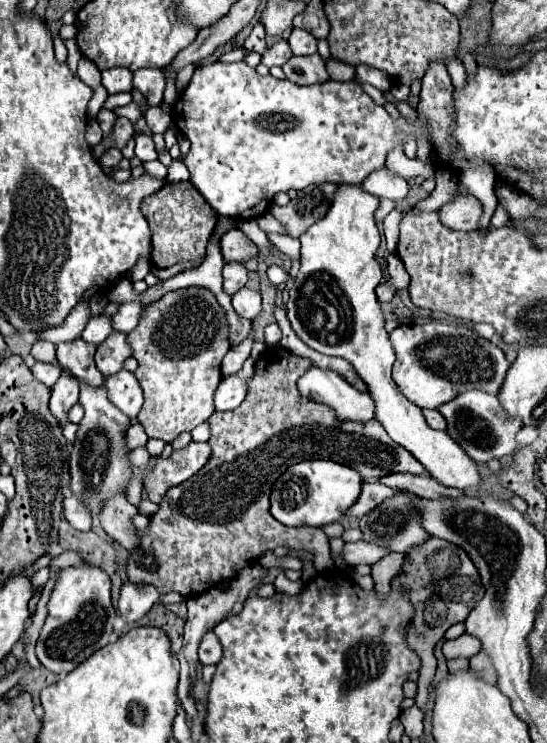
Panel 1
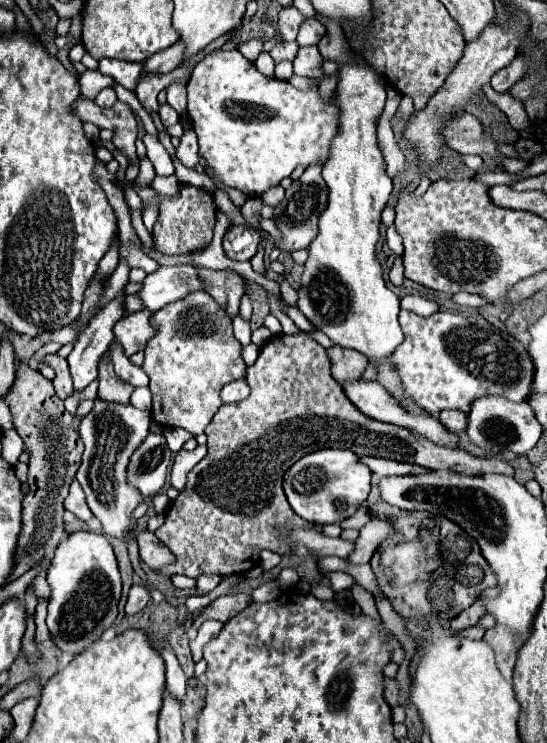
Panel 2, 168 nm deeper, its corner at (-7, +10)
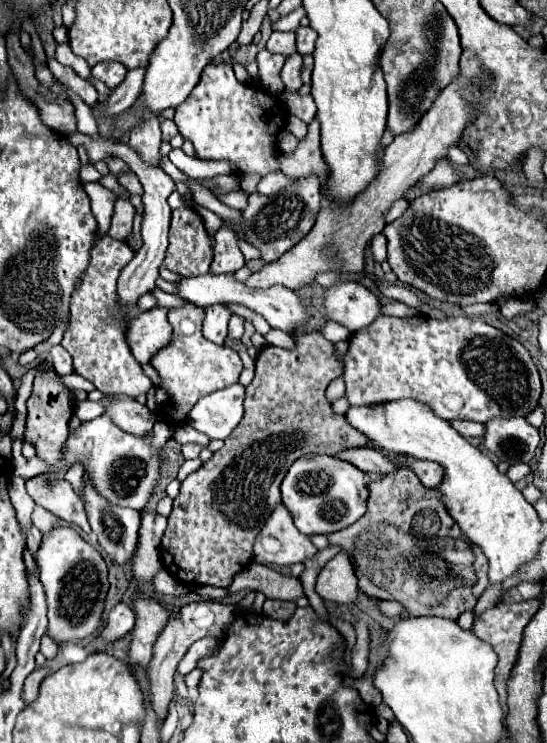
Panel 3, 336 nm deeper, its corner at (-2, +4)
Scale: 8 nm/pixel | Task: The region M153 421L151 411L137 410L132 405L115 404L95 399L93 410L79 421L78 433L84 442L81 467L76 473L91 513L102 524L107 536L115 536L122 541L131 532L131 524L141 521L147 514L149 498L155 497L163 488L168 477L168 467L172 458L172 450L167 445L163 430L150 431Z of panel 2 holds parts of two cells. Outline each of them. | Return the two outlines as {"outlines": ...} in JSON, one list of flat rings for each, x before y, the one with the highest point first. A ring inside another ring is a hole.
{"outlines":[[[99,398,95,399,93,410,79,421,78,433,84,442,84,452,81,467,78,468,76,473,76,480,86,495,86,502,89,509,91,509,91,513,100,520,103,532,107,536,115,536,114,538,119,538,122,541,132,530,129,526,131,524,134,526,132,514,141,498,138,491,130,487,129,483,126,483,126,465,128,465,134,449,137,449,138,445,148,436,152,421,153,418,149,410,137,410,132,405,109,403]],[[163,430,150,431,145,440,131,454,128,465,126,465,126,483,129,483,130,487,141,495,140,503,132,514,135,523,141,521,144,518,143,516,147,514,149,498,155,497,163,488,169,475,168,467,170,466,171,458,172,450,167,445,167,439,164,436]]]}

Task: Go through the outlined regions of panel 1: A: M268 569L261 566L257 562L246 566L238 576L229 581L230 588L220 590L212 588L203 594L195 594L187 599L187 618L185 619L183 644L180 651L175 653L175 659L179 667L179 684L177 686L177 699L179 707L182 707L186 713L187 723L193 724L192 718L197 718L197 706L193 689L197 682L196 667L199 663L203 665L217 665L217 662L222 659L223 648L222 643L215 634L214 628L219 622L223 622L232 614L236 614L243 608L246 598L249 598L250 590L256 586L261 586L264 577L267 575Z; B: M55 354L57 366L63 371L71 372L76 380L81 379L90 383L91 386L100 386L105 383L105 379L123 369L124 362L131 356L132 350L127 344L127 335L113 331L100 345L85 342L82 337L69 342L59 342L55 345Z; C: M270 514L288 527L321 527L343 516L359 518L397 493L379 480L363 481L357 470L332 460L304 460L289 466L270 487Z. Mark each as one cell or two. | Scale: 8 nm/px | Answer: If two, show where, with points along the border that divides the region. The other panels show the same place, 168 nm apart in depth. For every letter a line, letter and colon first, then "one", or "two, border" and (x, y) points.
A: two, border (212, 629), (199, 641), (196, 651), (199, 662)
B: two, border (97, 345), (93, 360), (95, 367), (104, 379)
C: two, border (363, 481), (357, 497), (343, 512), (344, 515)

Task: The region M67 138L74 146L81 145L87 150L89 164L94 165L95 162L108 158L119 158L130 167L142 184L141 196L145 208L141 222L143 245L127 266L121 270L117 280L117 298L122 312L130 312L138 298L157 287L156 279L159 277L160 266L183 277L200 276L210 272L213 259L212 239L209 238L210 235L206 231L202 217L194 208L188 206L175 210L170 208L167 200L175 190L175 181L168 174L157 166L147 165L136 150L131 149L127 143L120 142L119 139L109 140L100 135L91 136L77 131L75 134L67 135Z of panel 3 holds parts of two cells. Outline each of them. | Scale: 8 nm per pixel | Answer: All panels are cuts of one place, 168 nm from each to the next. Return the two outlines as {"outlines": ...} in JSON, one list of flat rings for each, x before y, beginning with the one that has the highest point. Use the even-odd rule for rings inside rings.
{"outlines":[[[77,131,75,134,67,135,67,138,74,146,78,147,81,145,87,150,89,164,94,165,95,162,108,158,119,158,119,160,123,160,130,167,130,170,142,184,143,193,141,196,145,208,141,222,143,245,140,251,128,262,127,266,121,270,117,280,119,307,122,308,124,313,130,312,133,306,136,305,138,298,157,287,158,269,160,269,160,266,163,266,165,252,169,246,172,208,170,208,167,200,169,200,169,197,175,190,175,181,159,167,147,165,141,159,140,154,137,154,136,150,131,149,127,143,120,142,119,139,109,140,108,138,102,138,100,135,91,136]],[[182,206,172,210,171,226,169,228,169,246,166,249,163,266,181,274,183,277,200,276,210,272,213,259,213,243,206,231,202,217,194,208]]]}

